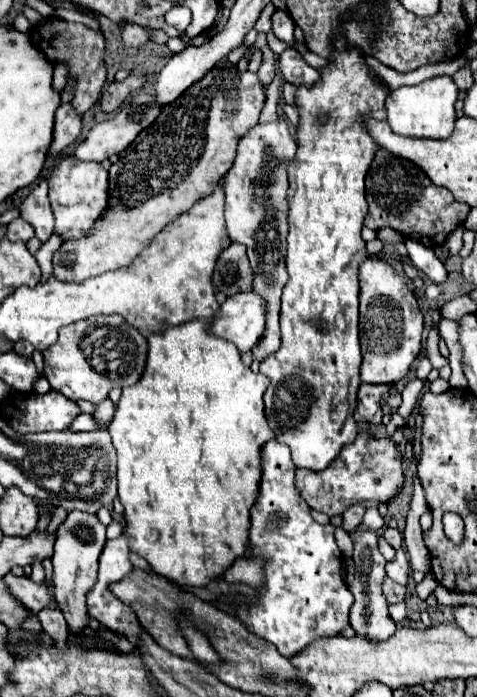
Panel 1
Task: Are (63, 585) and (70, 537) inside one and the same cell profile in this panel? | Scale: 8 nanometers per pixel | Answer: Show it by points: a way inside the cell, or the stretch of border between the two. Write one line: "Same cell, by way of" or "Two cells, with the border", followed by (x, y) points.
Same cell, by way of (68, 561)

